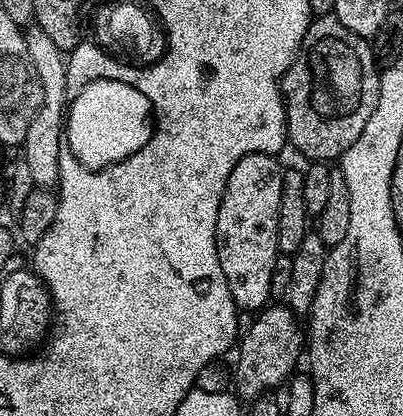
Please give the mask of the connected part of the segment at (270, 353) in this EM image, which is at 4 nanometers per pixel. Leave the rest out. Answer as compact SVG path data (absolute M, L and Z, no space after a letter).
M268 305L252 318L251 327L246 327L238 339L239 367L233 370L233 390L243 400L254 400L274 391L274 386L282 387L296 373L295 361L305 350L304 327L299 327L296 311L289 305Z

